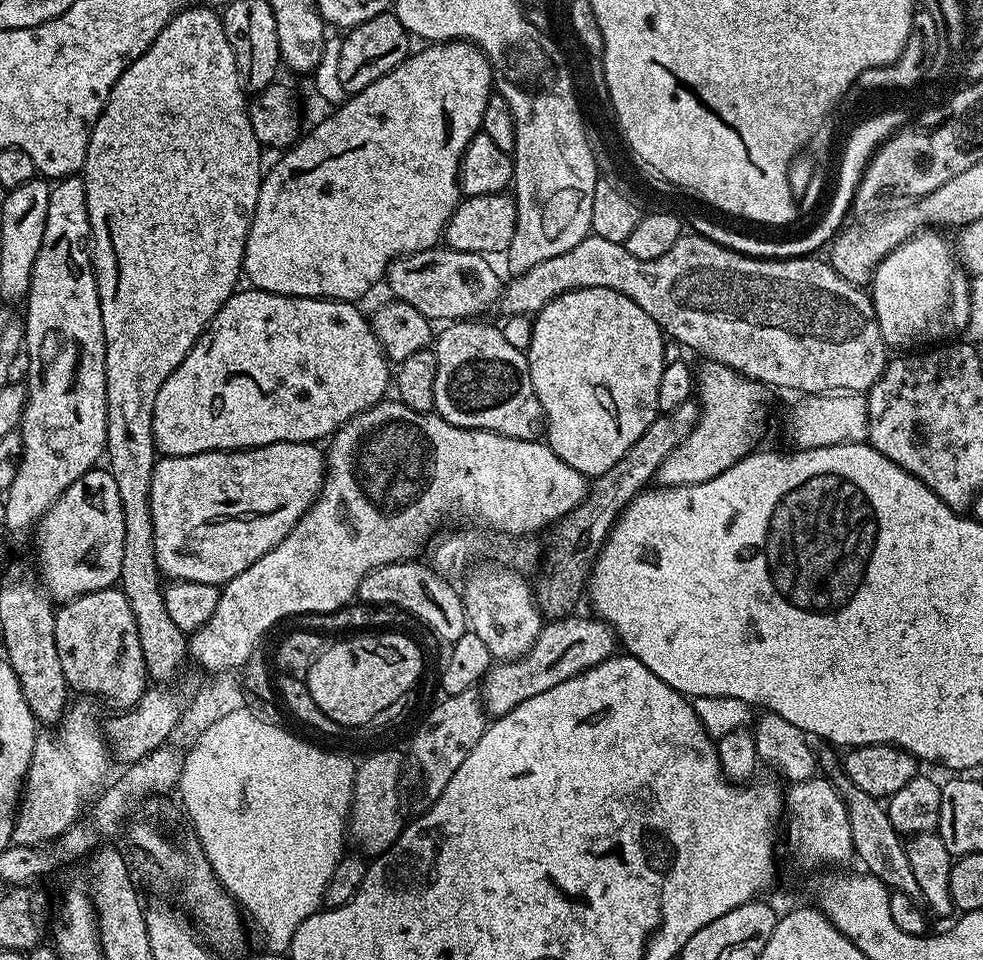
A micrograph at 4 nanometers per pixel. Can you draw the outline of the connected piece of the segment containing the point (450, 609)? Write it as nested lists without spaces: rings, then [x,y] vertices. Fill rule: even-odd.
[[[415,559],[402,560],[399,564],[387,564],[366,573],[356,591],[356,600],[362,604],[392,604],[395,608],[401,608],[445,642],[462,638],[469,625],[457,585],[455,588],[448,581],[451,579],[445,578],[427,563],[416,563]]]

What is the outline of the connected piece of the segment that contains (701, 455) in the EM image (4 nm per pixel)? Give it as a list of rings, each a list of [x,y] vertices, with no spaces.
[[[708,362],[703,366],[705,368],[701,372],[699,369],[694,384],[700,405],[698,422],[684,441],[666,454],[666,462],[662,462],[656,471],[655,483],[665,488],[710,482],[710,478],[722,474],[722,470],[749,455],[757,447],[756,439],[764,428],[764,407],[768,404],[769,389],[724,364]]]

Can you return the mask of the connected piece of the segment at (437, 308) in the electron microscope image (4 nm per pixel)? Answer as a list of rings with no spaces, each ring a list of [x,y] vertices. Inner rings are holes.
[[[447,246],[424,248],[421,252],[410,252],[406,256],[399,256],[388,266],[386,285],[392,291],[391,295],[397,300],[406,302],[433,322],[455,322],[469,318],[480,318],[484,311],[502,296],[502,280],[492,269],[492,264],[487,255],[478,252],[463,252]]]

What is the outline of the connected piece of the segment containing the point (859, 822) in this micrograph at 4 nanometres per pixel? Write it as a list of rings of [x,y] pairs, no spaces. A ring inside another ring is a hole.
[[[824,746],[818,752],[818,768],[826,779],[838,790],[840,797],[846,802],[846,808],[850,814],[850,836],[854,838],[852,851],[855,859],[860,859],[860,864],[865,873],[878,882],[885,884],[892,892],[906,894],[906,898],[914,898],[922,901],[922,886],[918,886],[914,879],[914,870],[910,870],[910,858],[904,849],[905,841],[900,833],[894,830],[894,822],[890,822],[888,809],[877,797],[866,794],[866,790],[858,790],[850,778],[846,778],[844,766],[837,749],[832,746]]]

